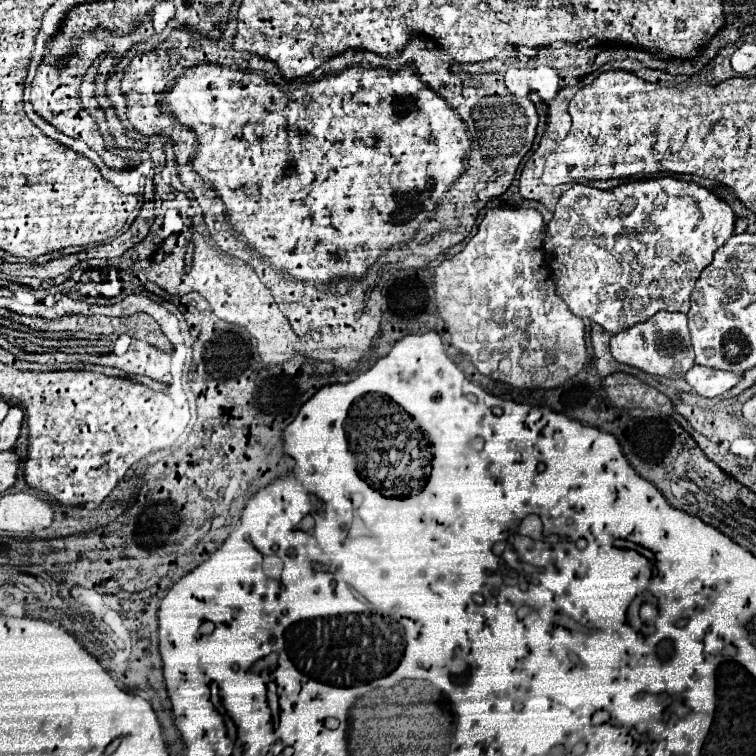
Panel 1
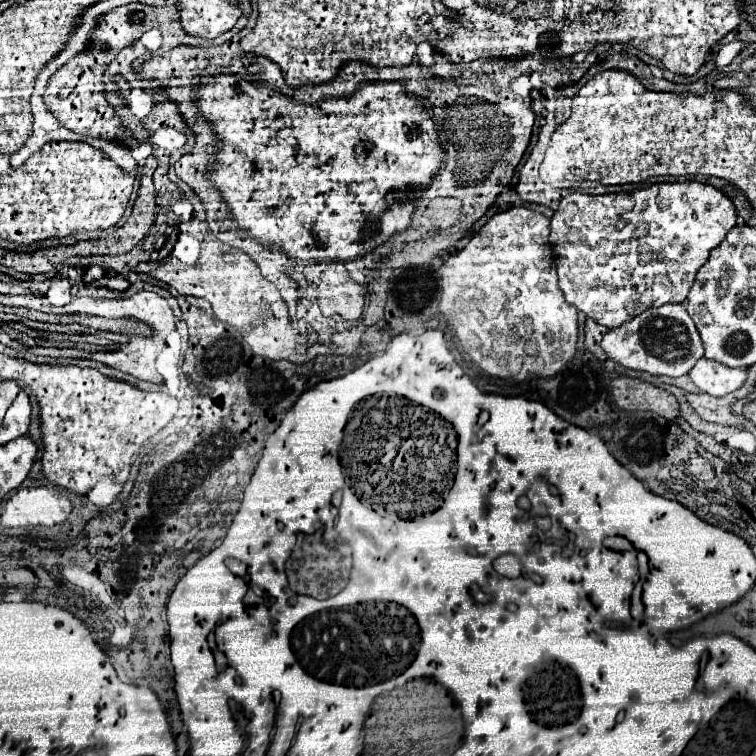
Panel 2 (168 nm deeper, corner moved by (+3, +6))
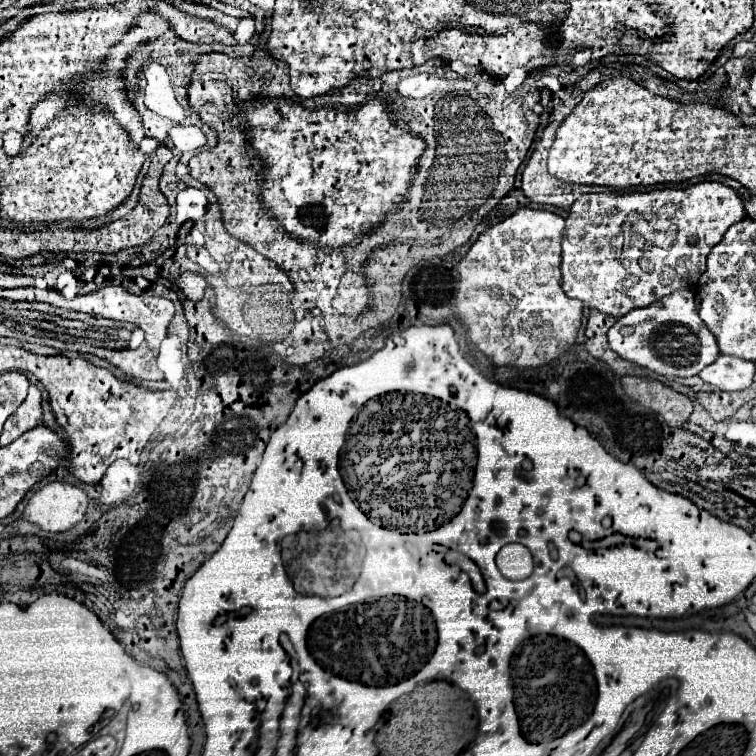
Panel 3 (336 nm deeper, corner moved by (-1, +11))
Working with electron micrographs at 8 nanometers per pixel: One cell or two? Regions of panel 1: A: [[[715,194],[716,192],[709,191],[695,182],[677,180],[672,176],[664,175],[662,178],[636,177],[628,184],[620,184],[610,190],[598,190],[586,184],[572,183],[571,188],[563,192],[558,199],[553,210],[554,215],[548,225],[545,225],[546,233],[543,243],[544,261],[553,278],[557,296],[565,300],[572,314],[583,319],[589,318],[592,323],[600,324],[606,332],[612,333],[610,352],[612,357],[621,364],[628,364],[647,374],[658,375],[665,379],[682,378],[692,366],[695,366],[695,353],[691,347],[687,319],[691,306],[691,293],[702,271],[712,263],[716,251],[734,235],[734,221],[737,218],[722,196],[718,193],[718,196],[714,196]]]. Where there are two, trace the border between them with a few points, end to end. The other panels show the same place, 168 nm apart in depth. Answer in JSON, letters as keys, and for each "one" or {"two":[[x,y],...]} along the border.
{"A":{"two":[[686,314],[679,311],[660,310],[646,320],[634,323],[630,327],[612,334]]}}

